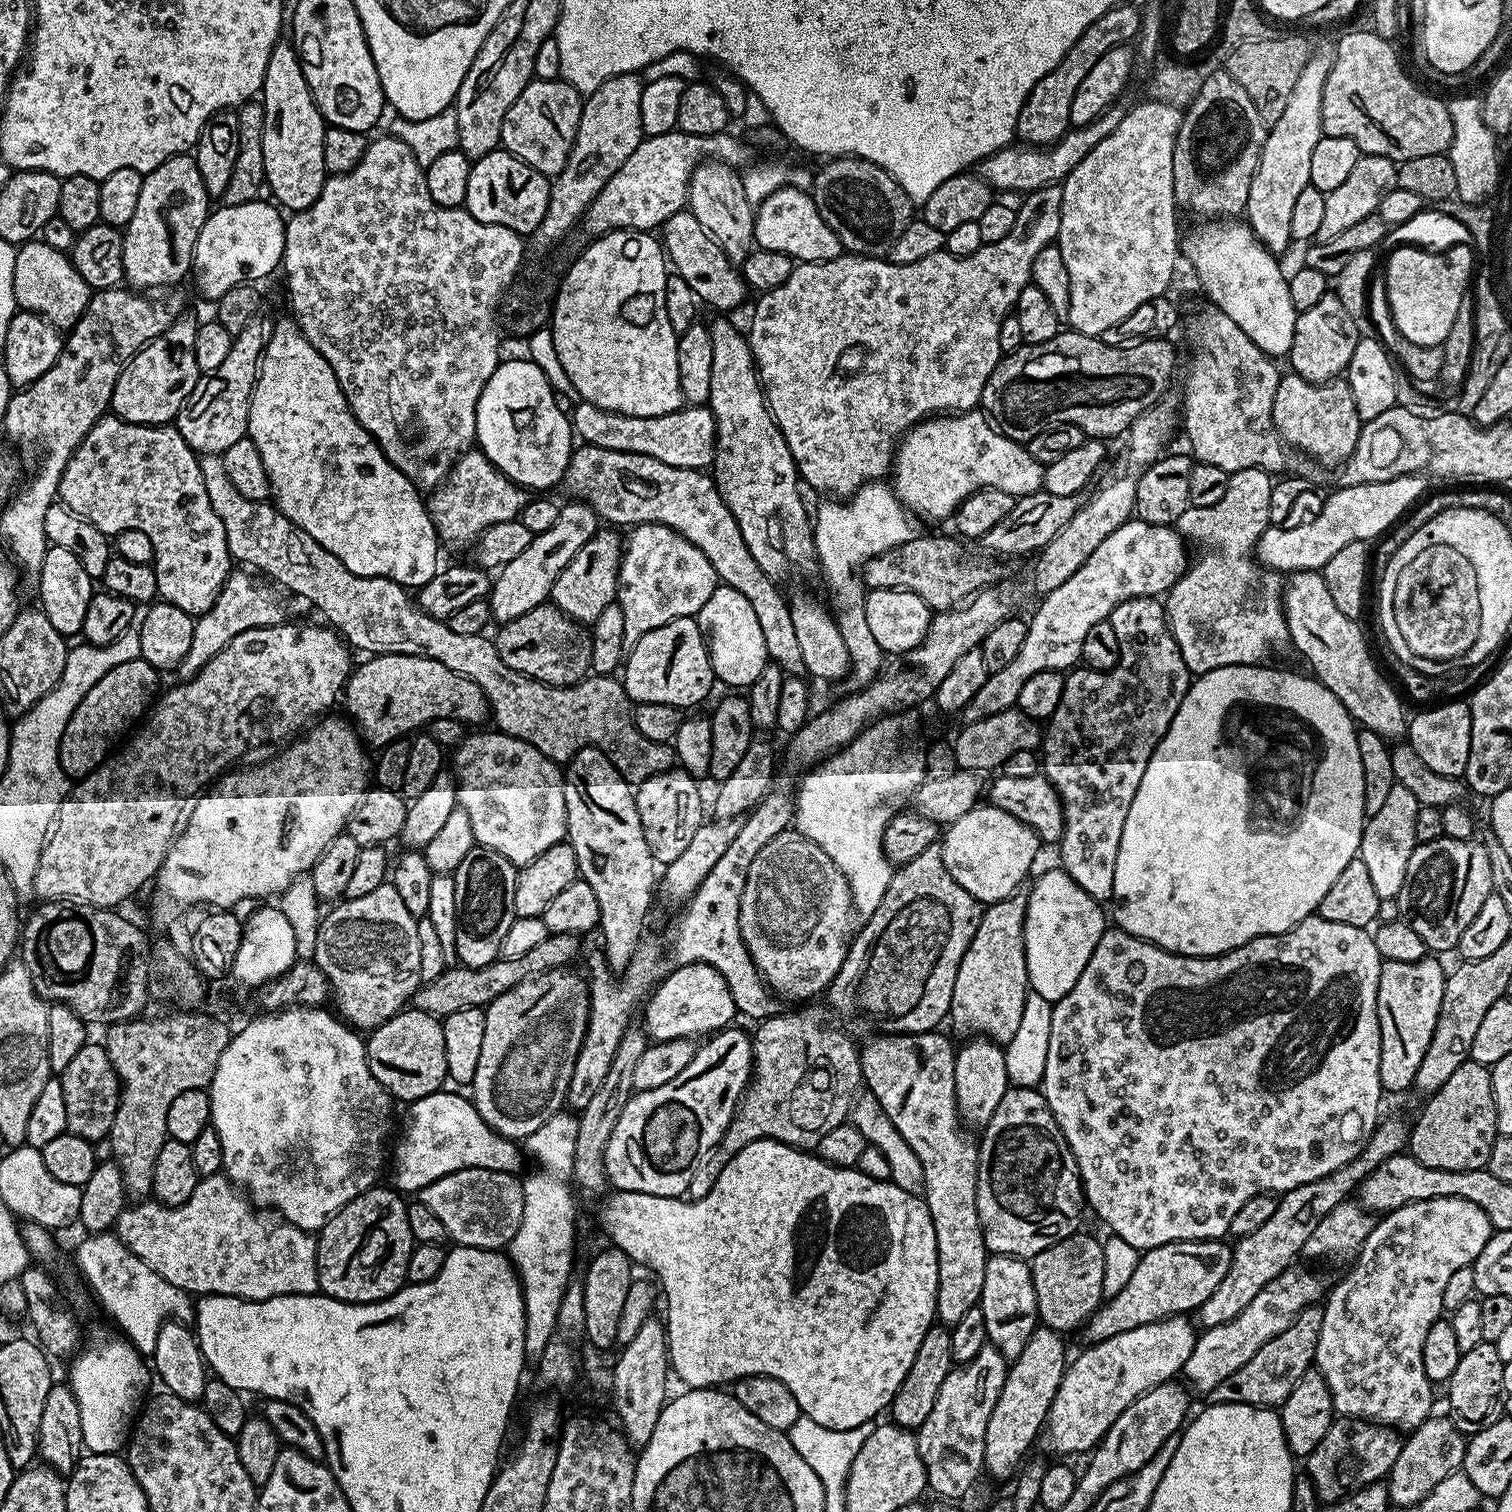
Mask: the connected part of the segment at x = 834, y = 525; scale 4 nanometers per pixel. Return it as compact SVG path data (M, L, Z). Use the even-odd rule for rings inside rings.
M883 479L864 484L853 496L843 502L828 502L820 509L815 509L812 537L816 547L816 563L819 575L824 575L828 588L832 591L832 600L841 608L836 620L840 633L846 642L846 650L852 659L851 679L863 686L875 680L885 663L885 653L880 651L870 626L866 626L864 598L866 589L861 575L864 563L902 542L910 542L917 536L917 521L910 518L896 493Z

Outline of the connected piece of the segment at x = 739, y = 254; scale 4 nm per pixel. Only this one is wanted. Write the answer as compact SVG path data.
M705 160L692 171L692 181L688 183L687 207L702 222L702 226L722 246L722 250L731 258L733 264L743 265L744 259L754 251L756 218L754 208L746 200L743 190L743 175L729 164L720 160Z

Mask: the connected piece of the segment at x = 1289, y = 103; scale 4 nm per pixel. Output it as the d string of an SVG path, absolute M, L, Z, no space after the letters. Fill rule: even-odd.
M1316 52L1308 56L1306 66L1286 101L1286 110L1278 122L1270 125L1268 137L1262 146L1262 158L1258 158L1258 170L1250 182L1246 223L1252 232L1264 243L1265 249L1280 254L1293 243L1290 221L1302 190L1310 187L1310 158L1314 146L1318 146L1324 135L1322 124L1323 87L1330 74L1333 53Z

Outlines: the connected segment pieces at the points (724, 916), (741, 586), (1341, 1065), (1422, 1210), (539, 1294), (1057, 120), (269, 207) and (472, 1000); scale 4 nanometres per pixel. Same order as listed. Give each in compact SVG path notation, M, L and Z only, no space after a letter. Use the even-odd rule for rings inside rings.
M779 786L773 787L759 804L743 817L742 830L738 830L734 842L730 842L730 847L722 853L722 858L718 858L718 863L710 869L710 874L702 878L702 886L698 886L698 890L689 898L688 903L679 909L680 921L668 932L668 956L673 960L671 963L676 966L681 964L714 966L714 970L718 970L718 974L726 978L726 986L730 986L730 998L734 998L737 1013L741 1017L749 1016L752 1022L759 1022L768 1016L777 1015L778 1000L765 984L763 976L754 966L742 942L742 930L738 926L738 914L742 910L742 890L746 890L746 874L750 874L750 866L754 863L758 850L762 850L762 846L770 842L770 838L778 838L778 834L789 831L795 815L796 802L793 793L791 791L788 793L786 789Z
M581 443L566 466L562 484L568 487L572 495L569 497L587 502L601 521L609 520L612 526L662 524L672 512L670 527L710 558L717 581L723 587L738 590L738 594L750 601L766 642L769 661L789 676L805 675L802 649L798 647L788 600L776 589L779 588L777 581L762 574L762 566L754 562L754 554L746 550L742 530L738 530L734 514L730 514L726 502L722 502L715 479L707 471L675 468L645 454L623 453L622 450Z
M1313 914L1298 922L1290 930L1273 936L1259 936L1234 950L1224 952L1220 956L1180 956L1177 952L1167 952L1145 940L1139 940L1128 932L1115 926L1105 927L1102 938L1098 938L1098 946L1094 946L1094 954L1090 954L1090 962L1086 962L1086 970L1074 982L1074 990L1062 999L1055 1001L1050 1018L1050 1046L1046 1050L1046 1070L1042 1081L1042 1091L1070 1150L1076 1159L1080 1171L1080 1182L1084 1185L1084 1199L1089 1209L1093 1208L1104 1219L1104 1224L1111 1235L1130 1242L1130 1246L1141 1250L1166 1246L1170 1242L1179 1240L1218 1240L1227 1237L1230 1233L1230 1222L1234 1222L1234 1214L1250 1202L1250 1198L1265 1194L1283 1194L1294 1190L1298 1186L1306 1186L1306 1182L1314 1182L1318 1178L1331 1176L1342 1166L1350 1163L1361 1150L1362 1145L1375 1130L1381 1119L1380 1096L1380 1023L1376 1009L1376 995L1378 994L1378 978L1382 961L1378 950L1372 941L1372 932L1358 926L1342 926L1342 922L1330 922L1318 914Z
M1466 1198L1410 1202L1377 1219L1370 1238L1366 1238L1351 1261L1352 1269L1333 1288L1331 1285L1322 1304L1322 1334L1318 1334L1314 1368L1330 1386L1332 1407L1341 1417L1413 1430L1433 1415L1434 1385L1426 1378L1426 1370L1422 1370L1422 1342L1426 1342L1427 1331L1444 1312L1442 1293L1447 1280L1457 1270L1474 1263L1493 1231L1490 1218L1474 1202L1466 1202Z
M561 1110L555 1116L550 1117L546 1122L542 1122L542 1126L538 1126L538 1130L534 1130L534 1134L530 1134L526 1141L526 1148L532 1151L532 1156L541 1164L540 1172L532 1172L527 1177L523 1177L524 1201L522 1202L522 1222L518 1226L518 1234L514 1234L514 1238L509 1242L506 1255L520 1274L520 1285L524 1291L524 1313L526 1314L526 1338L524 1339L524 1354L529 1361L539 1361L541 1354L546 1350L546 1342L550 1342L552 1333L556 1331L556 1319L558 1318L558 1305L562 1302L562 1294L566 1294L566 1286L573 1279L572 1276L572 1259L576 1256L576 1200L572 1197L574 1193L572 1180L572 1167L574 1166L574 1145L578 1142L578 1119L575 1115L569 1114L567 1111Z
M1122 2L1106 10L1102 18L1090 22L1082 38L1078 38L1074 46L1070 46L1062 62L1058 62L1058 66L1054 66L1054 70L1050 70L1050 74L1046 74L1046 78L1042 78L1038 86L1034 86L1034 90L1030 90L1018 114L1016 136L1029 146L1051 146L1061 140L1072 124L1070 106L1074 106L1074 94L1078 94L1078 86L1082 86L1086 74L1090 74L1090 69L1097 64L1098 58L1102 58L1102 54L1106 54L1106 50L1131 45L1140 36L1141 19L1139 7L1136 9L1134 5Z
M257 198L242 206L213 209L199 231L193 263L197 268L201 294L219 301L240 284L260 281L281 267L285 252L286 220L277 205ZM282 215L282 216L281 216Z
M549 934L546 942L534 946L522 958L497 958L481 968L465 968L463 966L445 967L438 978L421 983L410 1001L411 1007L417 1008L437 1018L443 1018L454 1014L454 1010L466 1010L467 1008L484 1008L494 998L506 994L514 986L518 986L523 980L537 976L543 972L549 972L555 968L567 968L573 962L572 959L580 952L581 937L570 934Z

